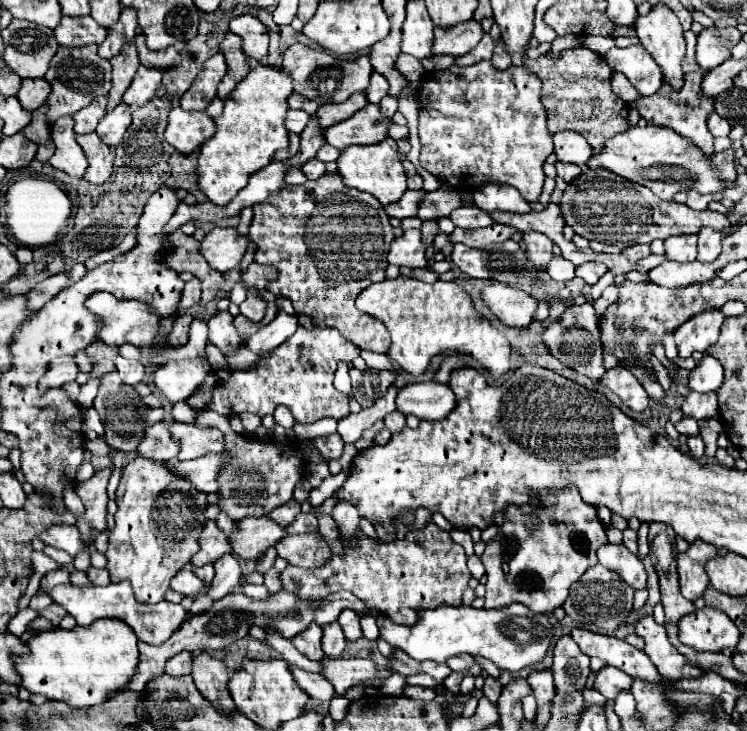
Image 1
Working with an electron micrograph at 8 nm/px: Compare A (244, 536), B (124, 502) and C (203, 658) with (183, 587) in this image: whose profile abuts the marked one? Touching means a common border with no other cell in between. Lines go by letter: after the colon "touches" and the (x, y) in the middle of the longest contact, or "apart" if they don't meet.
A: apart
B: touches (177, 574)
C: apart

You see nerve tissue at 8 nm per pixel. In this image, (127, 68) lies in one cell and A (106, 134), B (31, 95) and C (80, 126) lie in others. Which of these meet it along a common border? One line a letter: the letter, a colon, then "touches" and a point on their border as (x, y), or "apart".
A: touches (115, 106)
B: apart
C: touches (106, 105)

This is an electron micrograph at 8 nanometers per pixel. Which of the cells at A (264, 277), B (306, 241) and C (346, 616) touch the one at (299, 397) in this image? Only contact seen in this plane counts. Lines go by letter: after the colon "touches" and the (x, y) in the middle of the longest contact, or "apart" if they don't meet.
A: apart
B: touches (340, 334)
C: apart

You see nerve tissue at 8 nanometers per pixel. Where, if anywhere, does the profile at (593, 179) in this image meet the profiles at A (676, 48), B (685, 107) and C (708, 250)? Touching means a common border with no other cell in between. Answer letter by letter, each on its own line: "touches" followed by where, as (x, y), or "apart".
A: apart
B: apart
C: touches (709, 227)

